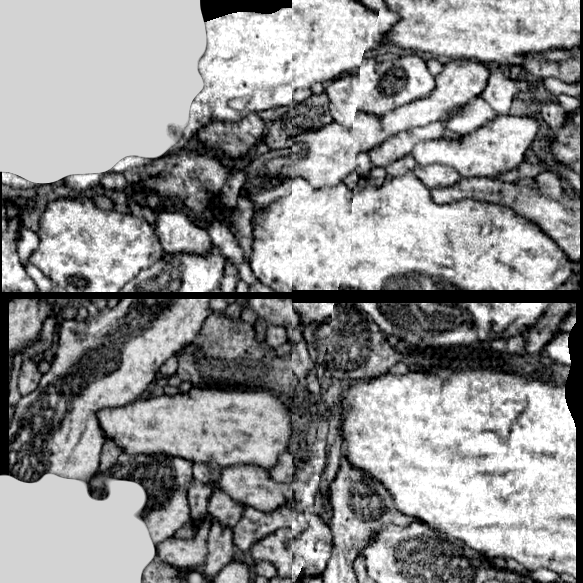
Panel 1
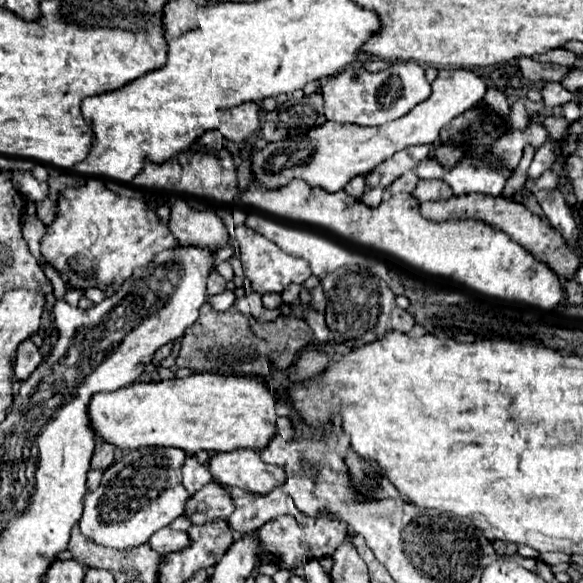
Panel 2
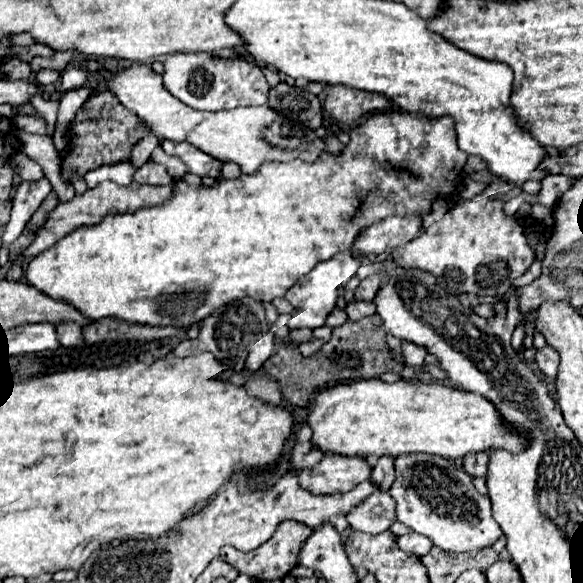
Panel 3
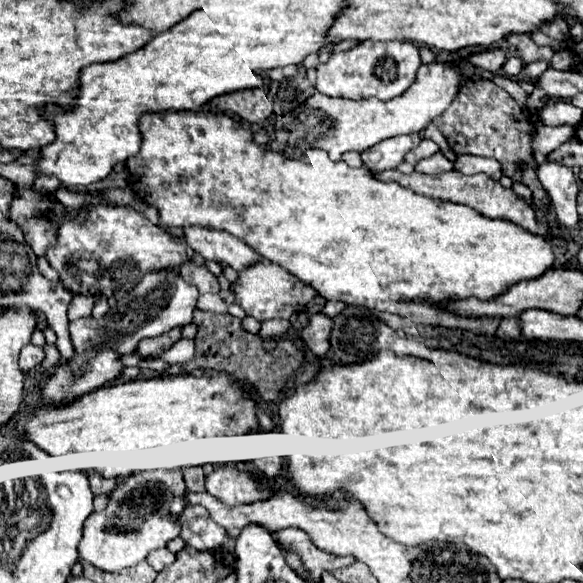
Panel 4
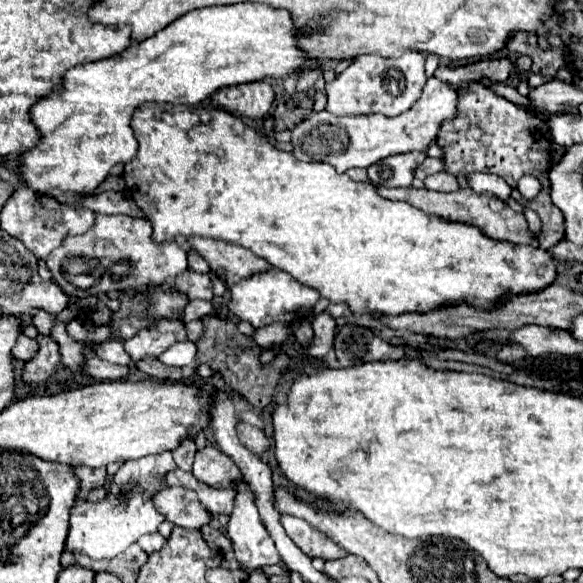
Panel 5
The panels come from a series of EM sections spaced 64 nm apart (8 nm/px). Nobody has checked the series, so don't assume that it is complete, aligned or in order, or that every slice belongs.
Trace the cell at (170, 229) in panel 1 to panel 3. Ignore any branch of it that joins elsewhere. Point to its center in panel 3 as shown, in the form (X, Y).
(391, 235)

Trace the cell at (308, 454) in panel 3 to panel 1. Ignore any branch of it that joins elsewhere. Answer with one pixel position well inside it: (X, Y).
(290, 467)

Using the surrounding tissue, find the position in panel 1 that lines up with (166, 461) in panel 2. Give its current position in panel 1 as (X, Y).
(168, 473)

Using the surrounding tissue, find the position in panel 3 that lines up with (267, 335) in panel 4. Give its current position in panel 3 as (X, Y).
(308, 346)

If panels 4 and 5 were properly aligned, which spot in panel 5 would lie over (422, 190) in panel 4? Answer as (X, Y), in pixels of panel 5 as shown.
(429, 207)

